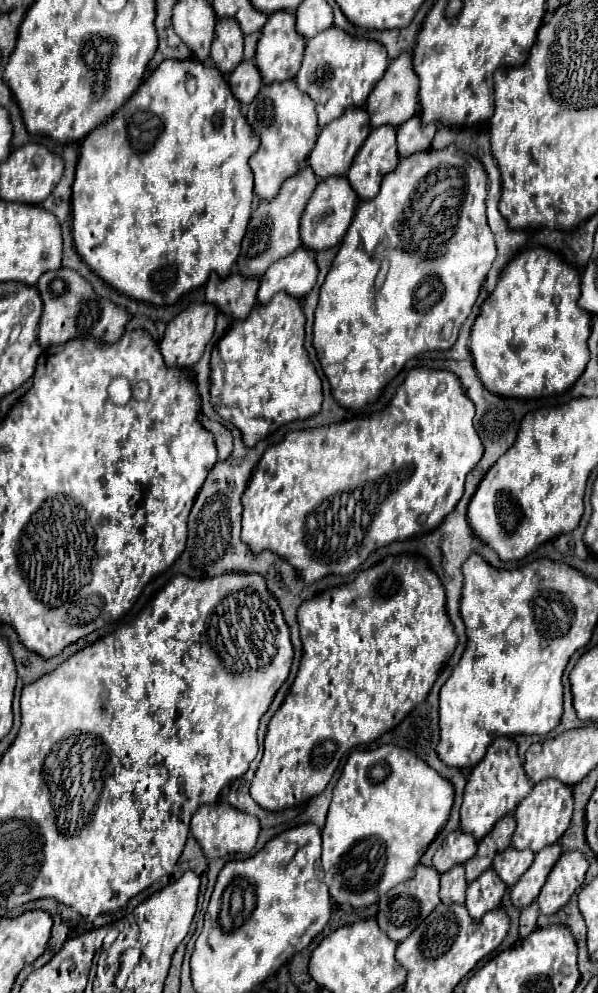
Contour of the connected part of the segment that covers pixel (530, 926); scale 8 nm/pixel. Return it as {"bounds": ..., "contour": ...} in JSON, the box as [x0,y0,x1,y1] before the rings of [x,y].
{"bounds":[519,902,539,938],"contour":[[[537,902],[529,904],[527,908],[521,910],[521,924],[519,924],[519,934],[521,938],[529,936],[537,928],[537,916],[539,916],[539,906]]]}

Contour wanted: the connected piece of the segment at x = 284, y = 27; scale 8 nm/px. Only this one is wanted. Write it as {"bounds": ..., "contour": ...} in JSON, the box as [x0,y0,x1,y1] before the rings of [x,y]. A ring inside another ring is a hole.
{"bounds":[255,12,305,84],"contour":[[[275,12],[273,16],[269,16],[267,24],[263,26],[261,32],[261,40],[257,44],[257,54],[255,54],[255,62],[261,70],[261,76],[267,84],[271,82],[283,82],[289,80],[297,74],[297,68],[301,68],[301,56],[305,54],[305,36],[301,36],[295,28],[295,16],[289,12]]]}

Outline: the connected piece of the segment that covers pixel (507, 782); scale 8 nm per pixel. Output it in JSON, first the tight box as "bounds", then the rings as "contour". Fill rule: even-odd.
{"bounds":[461,736,533,840],"contour":[[[507,736],[493,740],[493,744],[487,748],[485,758],[473,768],[467,780],[461,806],[461,830],[473,834],[475,840],[481,840],[499,818],[511,814],[519,806],[519,802],[531,792],[531,786],[533,784],[527,778],[521,758],[517,754],[515,740]]]}

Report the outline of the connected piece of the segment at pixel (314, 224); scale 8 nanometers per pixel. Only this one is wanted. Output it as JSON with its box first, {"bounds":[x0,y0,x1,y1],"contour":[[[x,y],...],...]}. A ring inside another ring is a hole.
{"bounds":[301,176,357,252],"contour":[[[329,176],[329,180],[321,180],[317,184],[317,190],[313,192],[313,196],[305,208],[303,220],[301,220],[303,246],[321,252],[321,250],[327,250],[327,248],[339,244],[345,236],[347,226],[351,224],[355,206],[357,206],[357,192],[351,188],[351,184],[345,176]]]}

